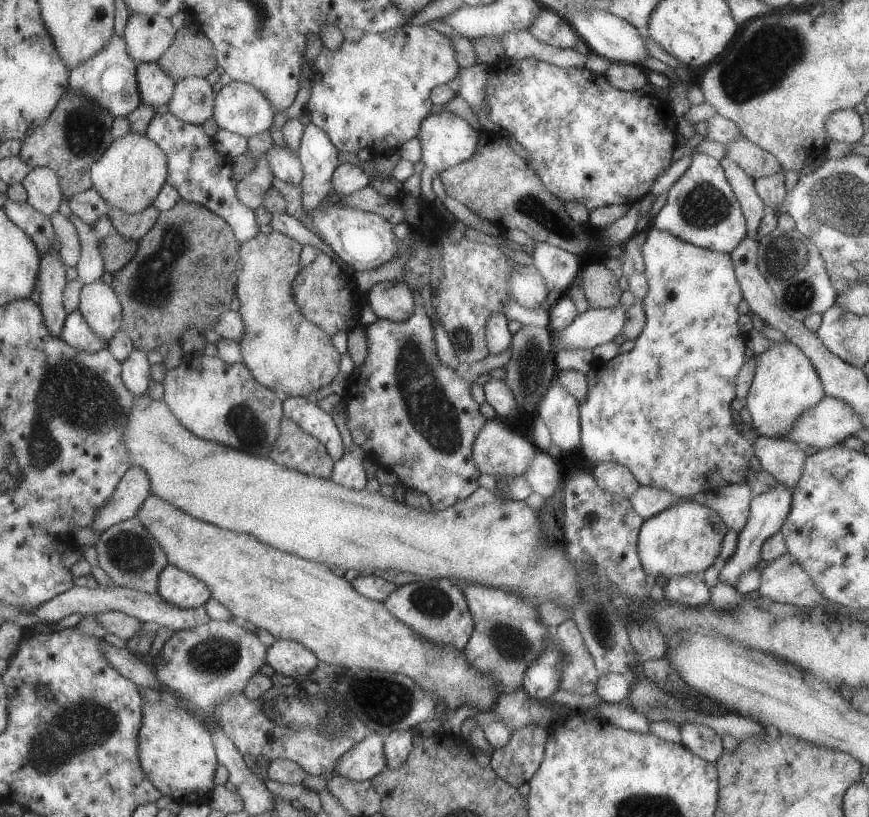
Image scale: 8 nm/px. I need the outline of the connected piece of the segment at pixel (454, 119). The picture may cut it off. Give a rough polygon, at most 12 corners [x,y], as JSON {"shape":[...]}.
{"shape":[[436,109],[420,125],[421,192],[474,156],[480,131]]}

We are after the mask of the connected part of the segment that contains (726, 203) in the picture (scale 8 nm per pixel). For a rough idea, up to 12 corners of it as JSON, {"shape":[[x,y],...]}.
{"shape":[[695,151],[650,220],[731,253],[751,233],[721,162]]}

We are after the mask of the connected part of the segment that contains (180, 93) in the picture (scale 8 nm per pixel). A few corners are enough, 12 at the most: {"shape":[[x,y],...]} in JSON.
{"shape":[[206,77],[175,84],[169,112],[193,125],[213,116]]}

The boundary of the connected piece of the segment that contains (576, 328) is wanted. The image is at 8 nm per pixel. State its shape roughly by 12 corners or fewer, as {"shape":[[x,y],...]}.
{"shape":[[624,305],[590,308],[552,331],[556,353],[593,350],[624,332]]}

